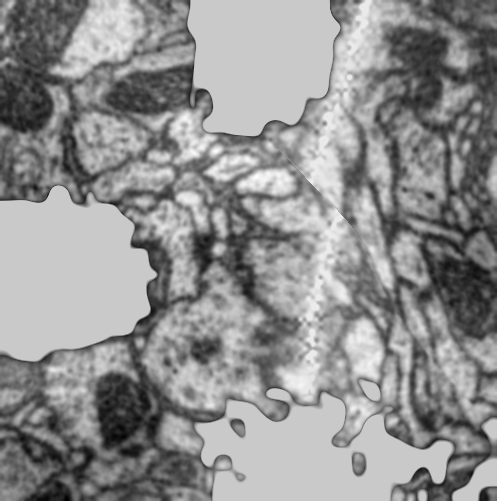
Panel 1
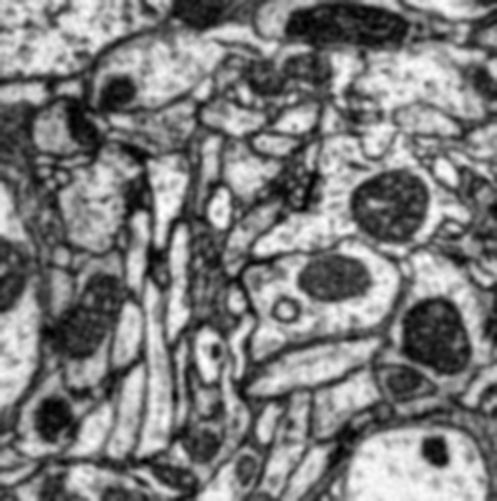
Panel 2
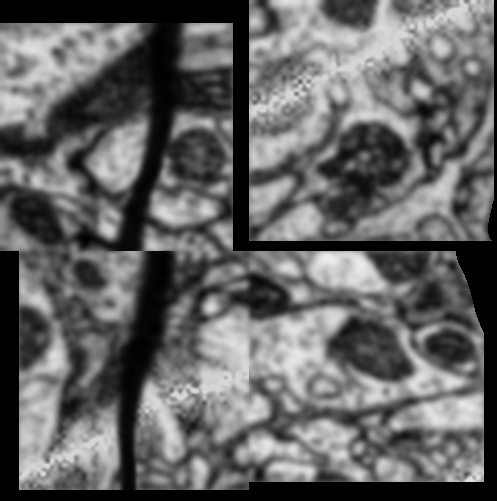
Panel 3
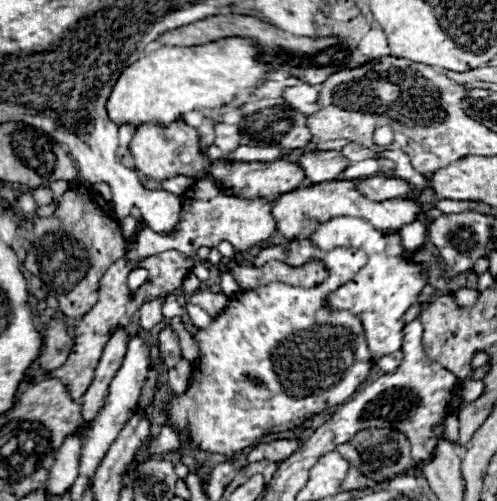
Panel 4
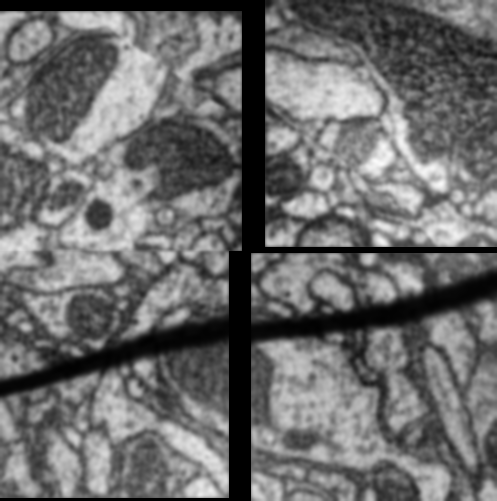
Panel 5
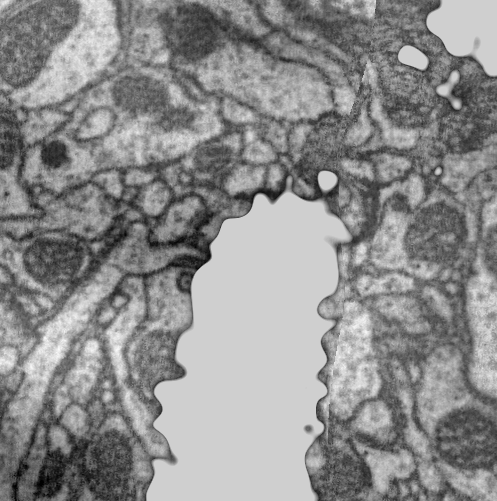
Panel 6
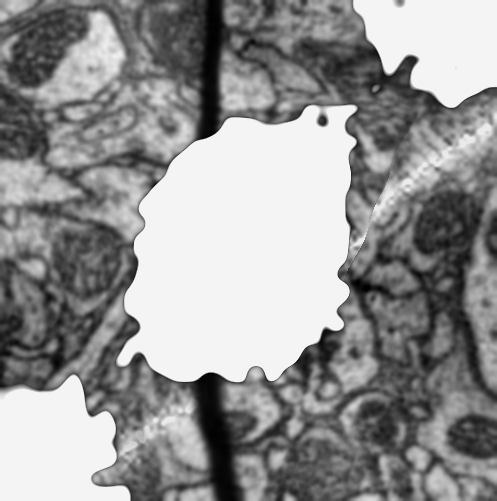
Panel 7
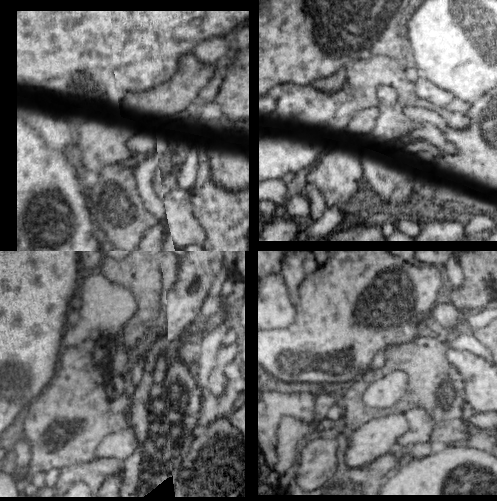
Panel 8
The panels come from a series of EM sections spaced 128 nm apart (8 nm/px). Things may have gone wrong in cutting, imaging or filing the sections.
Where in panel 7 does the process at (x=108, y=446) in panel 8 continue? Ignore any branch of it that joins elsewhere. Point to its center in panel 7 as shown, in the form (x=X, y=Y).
(x=419, y=458)

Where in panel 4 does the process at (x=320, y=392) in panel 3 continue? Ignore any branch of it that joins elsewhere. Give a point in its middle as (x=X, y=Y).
(x=383, y=135)

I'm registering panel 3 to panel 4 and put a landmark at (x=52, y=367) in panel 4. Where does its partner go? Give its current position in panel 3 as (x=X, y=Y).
(x=98, y=385)

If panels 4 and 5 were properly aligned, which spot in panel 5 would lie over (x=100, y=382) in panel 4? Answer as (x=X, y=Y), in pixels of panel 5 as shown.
(x=442, y=373)

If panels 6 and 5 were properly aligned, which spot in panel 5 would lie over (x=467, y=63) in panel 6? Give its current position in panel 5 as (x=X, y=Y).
(x=490, y=83)

